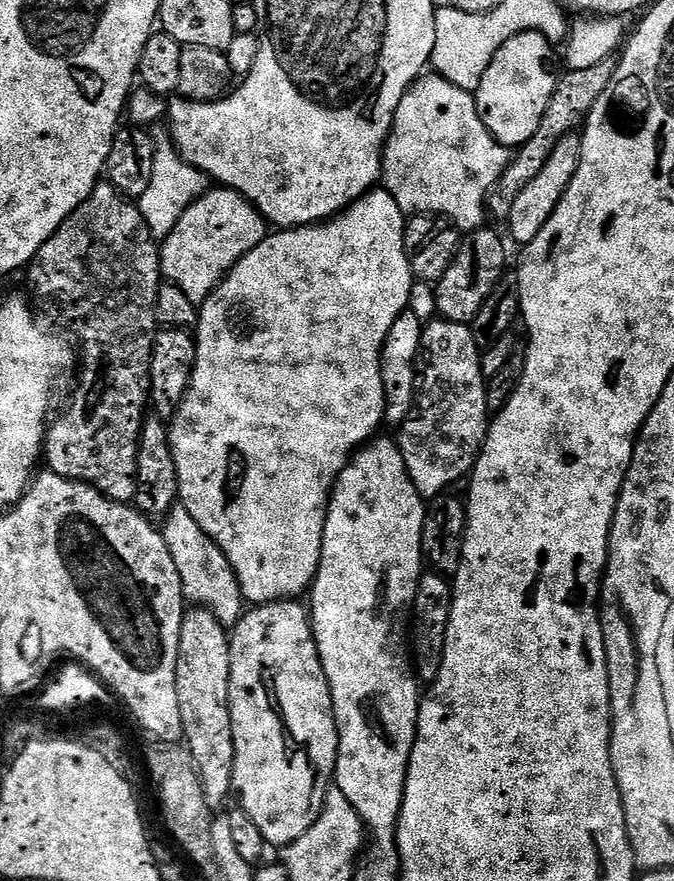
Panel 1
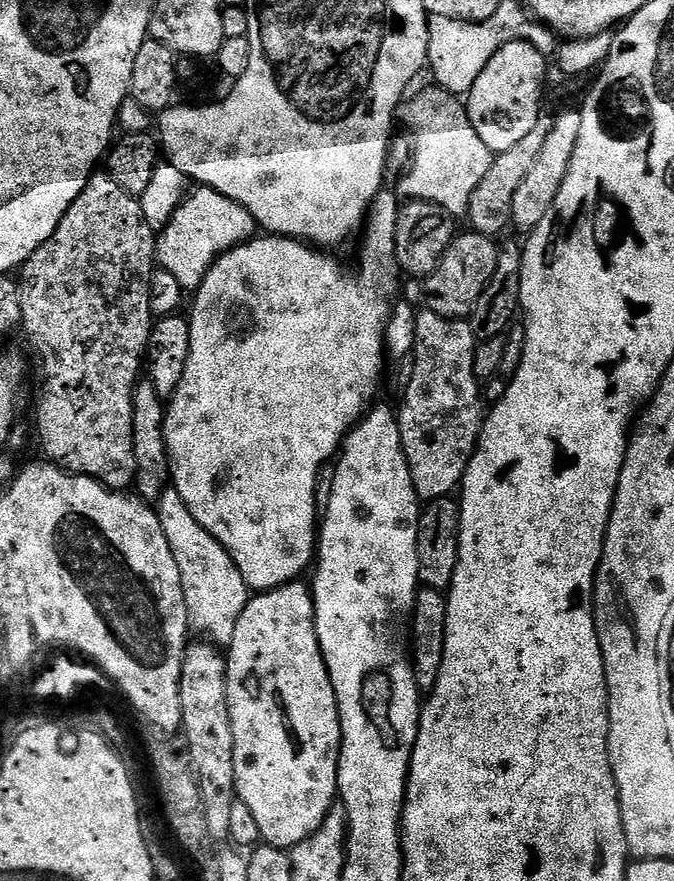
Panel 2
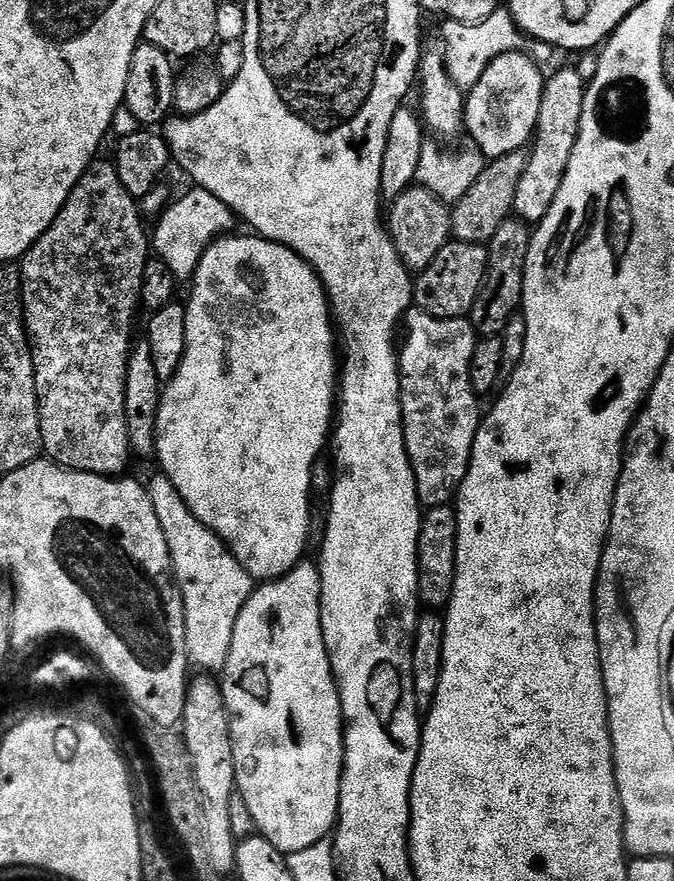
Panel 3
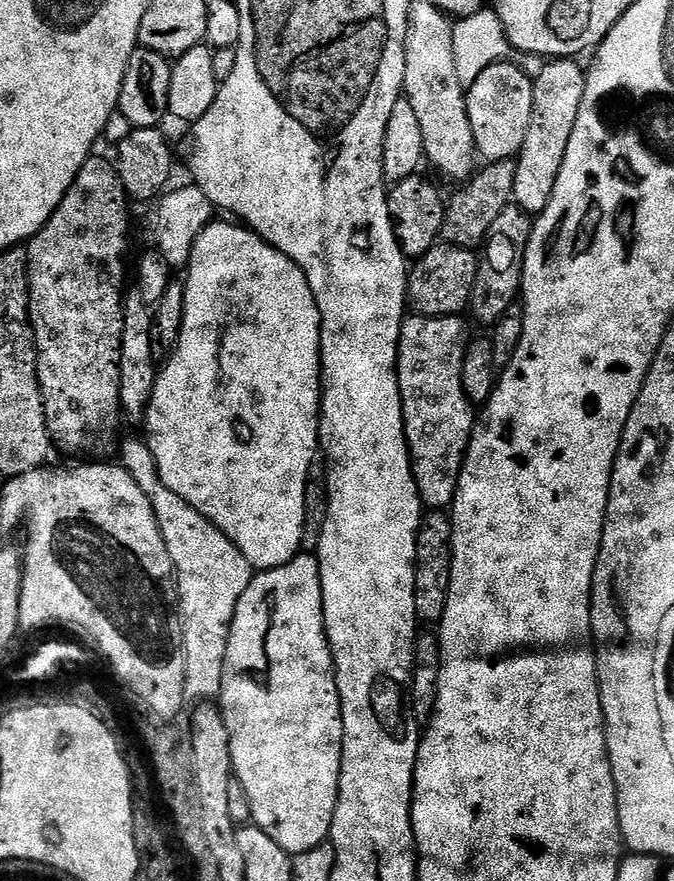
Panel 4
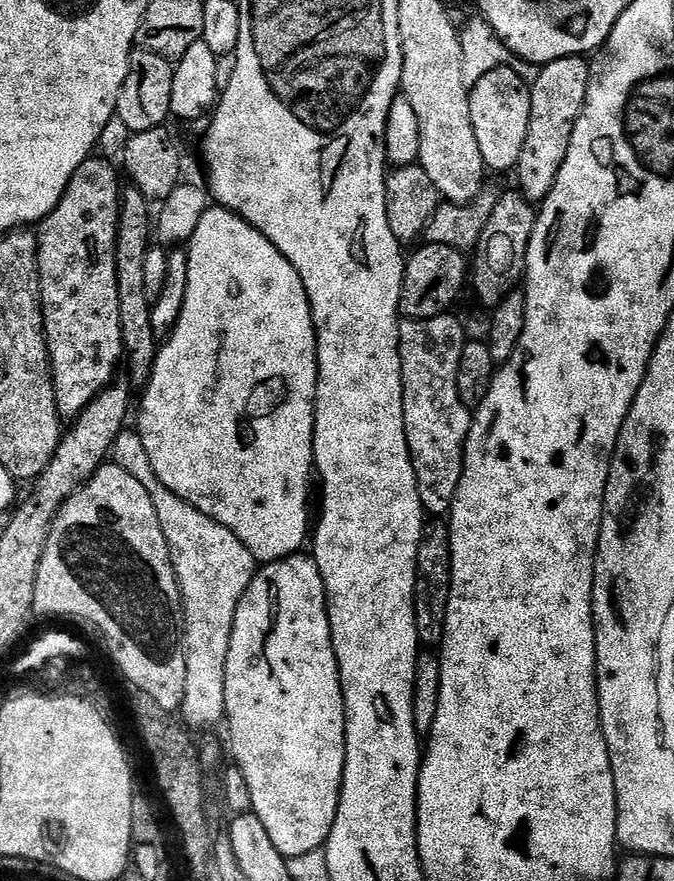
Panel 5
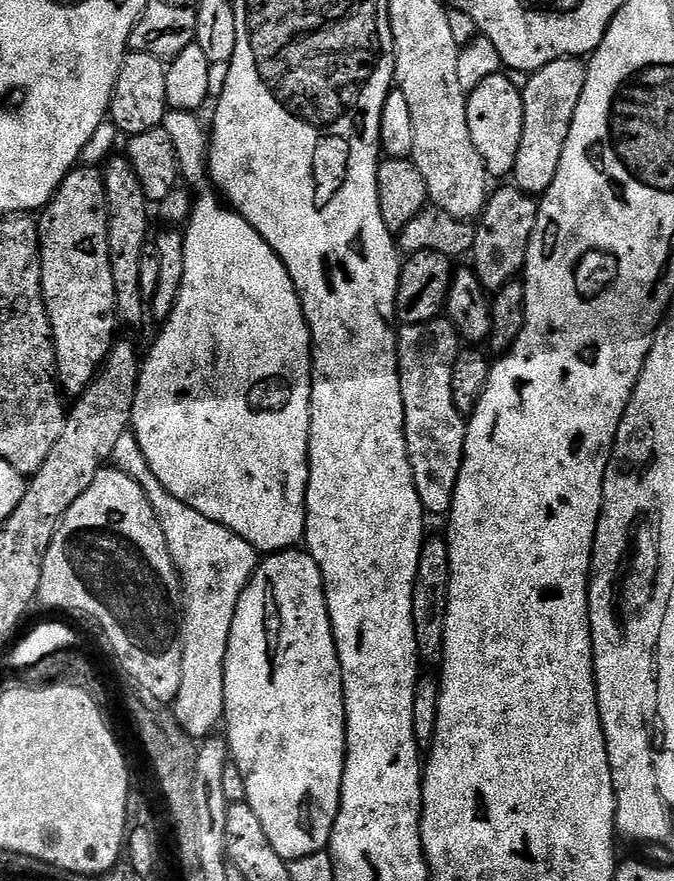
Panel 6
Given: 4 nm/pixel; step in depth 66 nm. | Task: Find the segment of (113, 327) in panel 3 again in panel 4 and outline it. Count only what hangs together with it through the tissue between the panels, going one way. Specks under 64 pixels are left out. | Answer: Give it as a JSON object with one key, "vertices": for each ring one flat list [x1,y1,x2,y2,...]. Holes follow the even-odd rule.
{"vertices":[[93,154,88,157,88,161,82,166,82,170,78,170,78,178,74,178,72,183,72,189,66,194,66,198,62,198,59,210,49,218,46,222,46,226,42,226,42,230,37,236,33,236,30,243,27,245,26,251,28,253,28,317,32,323,32,329,34,330,34,338,36,339,36,365,38,366,38,382,40,383,40,393,42,394,42,402,44,403,44,409,46,410,46,426,48,427,48,433,52,439,53,445,57,449,60,448,68,456,80,456,85,452,85,457,88,458,104,458,108,451,115,449,118,444,116,440,116,431,119,430,120,424,122,425,122,413,120,411,120,359,122,358,122,332,124,326,124,297,126,295,126,287,124,288,124,275,129,275,130,264,128,268,128,239,132,236,132,220,128,217,128,204,130,205,130,197,128,191,122,186,122,178,118,174,115,163,111,159,103,160,99,154]]}

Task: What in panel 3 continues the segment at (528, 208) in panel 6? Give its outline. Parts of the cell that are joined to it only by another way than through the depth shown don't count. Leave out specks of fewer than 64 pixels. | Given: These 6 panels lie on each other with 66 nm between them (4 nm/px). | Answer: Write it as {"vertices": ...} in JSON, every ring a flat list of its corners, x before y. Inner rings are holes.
{"vertices":[[509,218,498,226,498,234,488,245,488,273,484,279,482,290,474,302,470,319,477,337,503,337,506,326,512,316,521,311,524,299,524,275,526,274,526,258,530,250,533,229,519,218]]}

